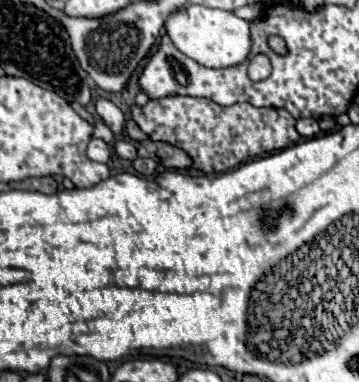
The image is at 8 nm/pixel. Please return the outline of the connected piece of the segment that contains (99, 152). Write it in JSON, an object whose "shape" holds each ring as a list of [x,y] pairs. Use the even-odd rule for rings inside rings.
{"shape":[[[91,140],[89,146],[87,146],[87,156],[95,162],[109,162],[109,156],[111,156],[111,150],[109,146],[103,142],[103,140]]]}

